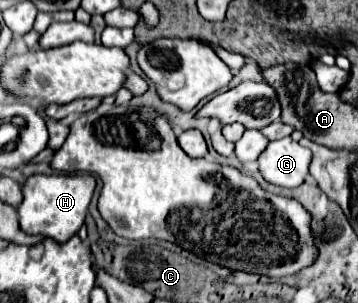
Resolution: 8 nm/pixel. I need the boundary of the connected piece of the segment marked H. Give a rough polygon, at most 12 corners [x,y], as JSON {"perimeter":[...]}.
{"perimeter":[[36,174],[16,208],[26,234],[66,242],[96,180]]}

